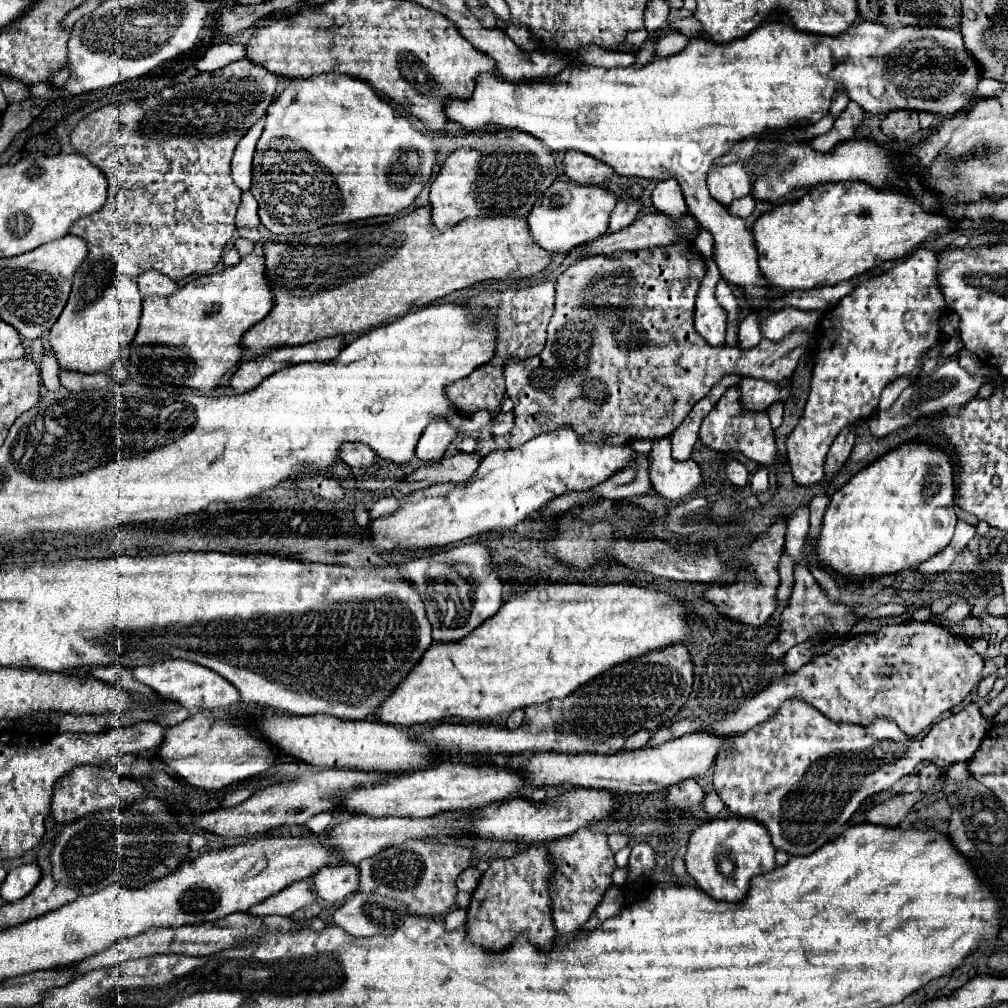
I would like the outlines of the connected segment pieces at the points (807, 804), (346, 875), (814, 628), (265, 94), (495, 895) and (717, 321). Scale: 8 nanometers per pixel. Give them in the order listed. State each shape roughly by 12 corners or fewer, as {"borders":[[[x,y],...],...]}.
{"borders":[[[786,700],[730,738],[714,788],[808,856],[920,762],[970,760],[976,704],[910,740]],[[328,866],[314,874],[314,894],[326,902],[358,888],[358,868]],[[806,564],[766,654],[782,658],[814,636],[844,636],[852,608],[828,600]],[[240,58],[108,104],[70,144],[108,180],[50,330],[60,368],[134,342],[136,278],[208,274],[230,160],[278,76]],[[548,842],[496,858],[468,908],[488,950],[526,934],[540,950],[550,918]],[[706,260],[696,296],[696,330],[710,346],[726,344],[726,310],[714,290],[720,272]]]}

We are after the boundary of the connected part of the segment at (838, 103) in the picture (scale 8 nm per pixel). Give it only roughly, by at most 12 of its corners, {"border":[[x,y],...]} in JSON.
{"border":[[844,92],[834,96],[830,114],[840,116],[848,106],[848,96]]}

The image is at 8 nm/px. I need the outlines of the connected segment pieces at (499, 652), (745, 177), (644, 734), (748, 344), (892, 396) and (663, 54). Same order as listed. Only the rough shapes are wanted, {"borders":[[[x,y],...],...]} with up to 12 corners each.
{"borders":[[[540,584],[374,718],[482,722],[688,640],[634,584]],[[750,160],[712,166],[710,194],[720,204],[750,194]],[[638,730],[626,740],[626,750],[648,744],[652,732]],[[752,312],[740,324],[738,346],[754,348],[760,340],[760,318]],[[898,378],[882,390],[880,408],[890,408],[912,380]],[[670,32],[658,38],[656,56],[668,58],[688,44],[688,38]]]}

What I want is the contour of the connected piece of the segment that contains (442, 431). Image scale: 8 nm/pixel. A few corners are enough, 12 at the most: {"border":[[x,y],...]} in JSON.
{"border":[[436,418],[416,444],[422,462],[442,460],[458,436],[446,420]]}

